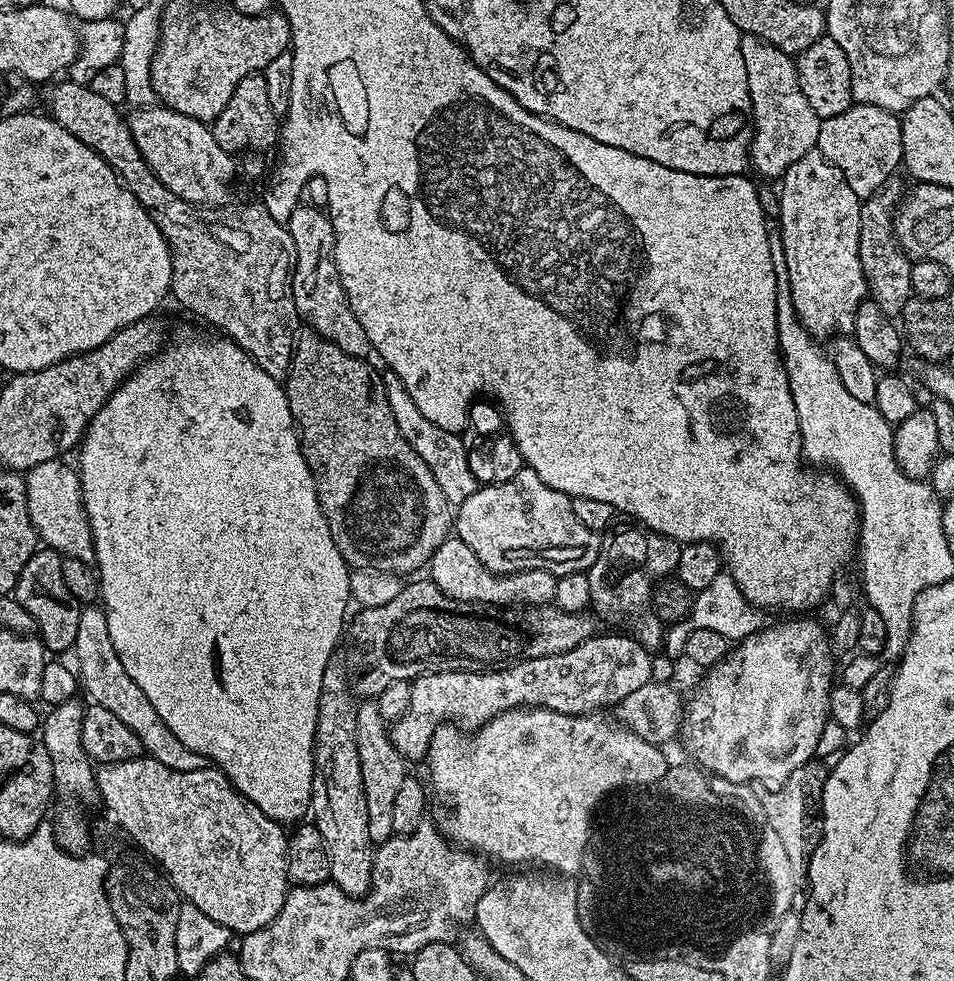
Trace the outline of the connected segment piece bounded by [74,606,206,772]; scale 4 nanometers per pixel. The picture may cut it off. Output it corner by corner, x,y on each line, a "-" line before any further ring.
84,606
80,608
78,618
78,638
74,649
76,656
75,667
78,669
78,680
88,691
88,700
98,706
106,706
110,714
115,714
142,742
144,752
154,757
162,766
170,766
172,772
185,772
205,767
206,761
202,754
194,754
190,746
186,746
180,739
174,738
170,726
158,718
158,710
150,706
150,698
142,694
138,682
126,674
126,666
122,666
122,658
114,650
114,642
110,642
110,626
106,626
106,614
103,607

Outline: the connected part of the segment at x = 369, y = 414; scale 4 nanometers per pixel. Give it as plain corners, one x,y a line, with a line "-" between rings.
304,330
297,335
296,345
292,348
292,361
288,371
286,381
286,391
292,417
296,420
296,427
300,433
300,452
306,458
306,466
310,466
310,474
316,483
316,493
322,514
326,518
326,526
330,526
330,538
334,538
334,546
342,554
342,558
352,568
378,568
387,572
405,574
412,572
415,568
423,569
427,565
428,559
438,550
438,546
443,540
449,539
450,529
454,524
454,512
450,507
446,494
438,487
438,482
434,482
434,474
430,474
430,468
418,454
402,438
402,430
398,430
398,422
394,422
394,414
390,411
390,398
386,398
386,386
381,369
375,368
363,356
351,356
346,354
346,350
338,350
326,338
322,338
316,332

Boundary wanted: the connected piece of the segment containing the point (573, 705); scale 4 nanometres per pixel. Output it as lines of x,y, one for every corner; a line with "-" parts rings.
597,634
589,638
586,642
582,642
578,646
574,646
572,650
566,650
562,654
550,654
542,658
530,658
529,660
517,660
515,664
508,665
507,668
493,668
490,672
426,672
422,676
416,677
411,681
408,692
408,709
400,716
400,721
396,725
392,724
390,728
392,744
404,757
405,761
412,762
425,755
427,746
432,740
434,730
440,727
445,722
455,722
461,729
475,730
481,724
485,724
487,720
493,720
498,714
509,712
511,708
522,708
531,706
534,708
553,708
555,712
562,714
570,714
571,716
583,716
585,714
595,713
597,710
608,710
613,706
620,704
622,698
627,698
629,694
634,694
634,690
640,689
641,686
646,686
652,679
652,658
653,653
649,649
640,645
639,640
633,638
631,635
624,634
625,636
603,636

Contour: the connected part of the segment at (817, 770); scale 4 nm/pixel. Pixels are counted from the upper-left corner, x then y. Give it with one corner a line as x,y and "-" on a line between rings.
816,758
810,759
784,777
777,787
781,787
777,792
764,792
760,797
761,804
765,807
766,818
776,831
775,839
779,840
780,848
786,850
786,858
790,858
790,874
794,878
794,886
797,890
807,889
809,885
808,863
824,829
822,794
829,771
827,763

